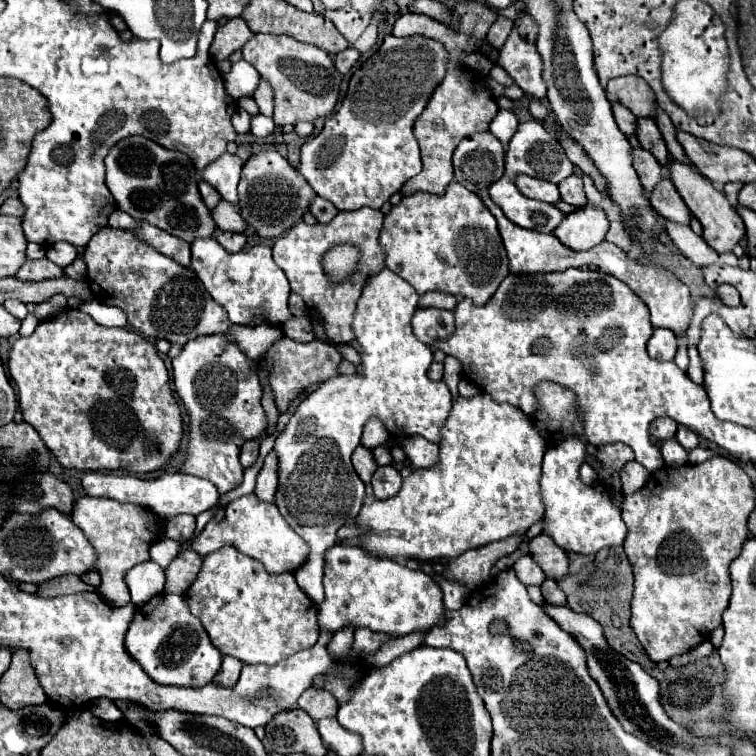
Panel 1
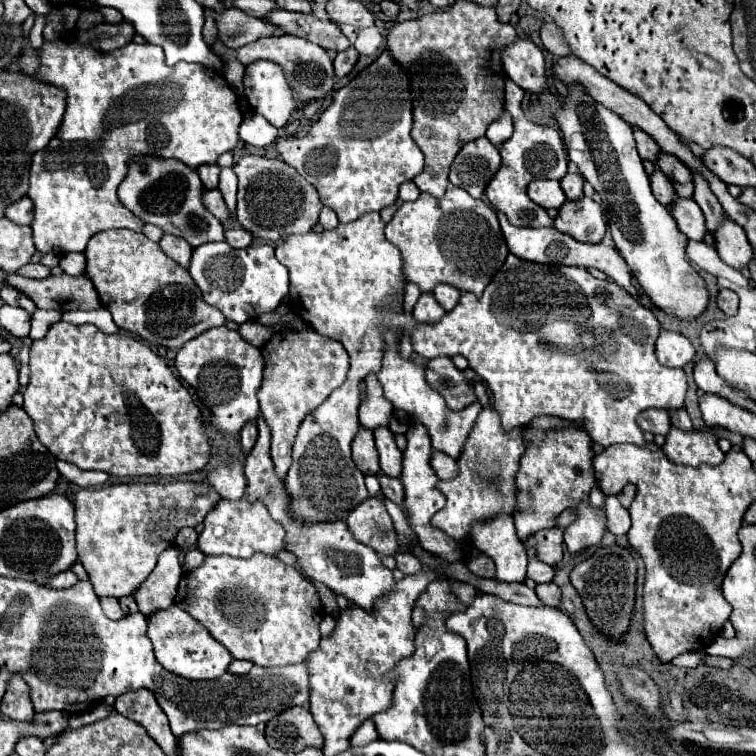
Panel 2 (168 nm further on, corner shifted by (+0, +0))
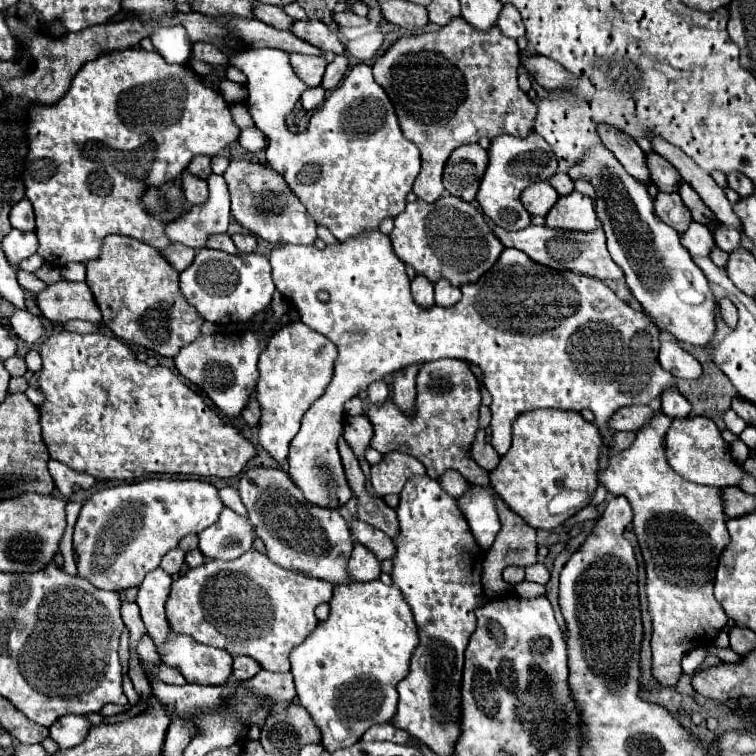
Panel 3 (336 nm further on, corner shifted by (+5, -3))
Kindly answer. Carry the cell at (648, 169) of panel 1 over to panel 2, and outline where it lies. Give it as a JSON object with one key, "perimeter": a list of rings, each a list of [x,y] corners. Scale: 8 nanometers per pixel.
{"perimeter":[[[656,169],[654,175],[650,177],[650,183],[652,183],[652,193],[654,193],[654,197],[656,197],[664,207],[670,209],[670,207],[674,205],[674,201],[676,201],[676,191],[674,191],[672,181],[670,181],[660,169]]]}

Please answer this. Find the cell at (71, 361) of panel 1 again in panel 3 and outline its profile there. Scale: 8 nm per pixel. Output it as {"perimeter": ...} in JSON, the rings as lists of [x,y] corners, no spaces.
{"perimeter":[[[57,332],[51,334],[39,348],[41,360],[43,360],[43,368],[39,372],[39,390],[43,392],[45,400],[43,404],[39,404],[39,424],[43,430],[43,442],[47,444],[47,450],[51,454],[51,458],[67,464],[69,468],[73,468],[75,472],[85,472],[91,474],[97,480],[133,480],[133,478],[143,478],[149,474],[183,474],[183,476],[219,476],[219,478],[231,478],[237,476],[243,466],[255,456],[255,448],[253,444],[243,438],[239,434],[237,428],[233,428],[231,424],[225,424],[211,408],[205,406],[203,398],[199,394],[195,394],[191,388],[187,388],[171,370],[163,368],[163,366],[147,366],[145,362],[137,360],[135,352],[123,344],[117,338],[109,338],[105,334],[73,334],[73,332]]]}

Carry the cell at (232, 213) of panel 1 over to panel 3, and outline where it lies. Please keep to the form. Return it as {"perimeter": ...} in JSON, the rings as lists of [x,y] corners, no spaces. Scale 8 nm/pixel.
{"perimeter":[[[187,170],[181,174],[181,188],[185,194],[185,200],[191,206],[199,206],[205,204],[205,200],[209,198],[209,188],[205,180],[199,180],[197,176],[191,176]]]}

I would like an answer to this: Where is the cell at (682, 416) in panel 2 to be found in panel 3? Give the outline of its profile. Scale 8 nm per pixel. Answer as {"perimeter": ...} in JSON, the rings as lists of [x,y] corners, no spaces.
{"perimeter":[[[669,388],[661,396],[661,408],[663,408],[663,414],[667,414],[669,418],[683,420],[683,418],[687,418],[691,404],[677,392],[677,388]]]}

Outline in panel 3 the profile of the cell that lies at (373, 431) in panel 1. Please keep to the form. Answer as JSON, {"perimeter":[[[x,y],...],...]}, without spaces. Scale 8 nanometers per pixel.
{"perimeter":[[[383,380],[379,382],[373,382],[369,388],[367,388],[367,406],[379,406],[383,402],[387,402],[387,396],[389,396],[389,390],[387,390],[387,384]]]}

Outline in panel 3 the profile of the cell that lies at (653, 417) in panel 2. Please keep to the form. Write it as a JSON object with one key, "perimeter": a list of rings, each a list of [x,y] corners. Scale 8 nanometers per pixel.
{"perimeter":[[[627,406],[615,412],[615,416],[611,418],[611,428],[639,432],[653,418],[653,414],[655,412],[651,406]]]}

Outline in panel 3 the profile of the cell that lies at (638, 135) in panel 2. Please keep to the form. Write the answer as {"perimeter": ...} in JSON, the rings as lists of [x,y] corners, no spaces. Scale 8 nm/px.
{"perimeter":[[[651,152],[651,154],[645,154],[645,162],[647,162],[653,184],[659,190],[663,190],[663,192],[677,192],[679,190],[679,184],[683,182],[683,178],[665,158],[661,158],[657,152]]]}

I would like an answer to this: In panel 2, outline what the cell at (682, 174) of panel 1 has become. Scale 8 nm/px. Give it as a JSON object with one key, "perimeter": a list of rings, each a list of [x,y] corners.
{"perimeter":[[[724,219],[720,229],[714,233],[716,237],[716,251],[720,259],[734,269],[748,267],[748,263],[754,259],[754,249],[746,239],[746,233],[740,225],[736,225],[730,219]]]}

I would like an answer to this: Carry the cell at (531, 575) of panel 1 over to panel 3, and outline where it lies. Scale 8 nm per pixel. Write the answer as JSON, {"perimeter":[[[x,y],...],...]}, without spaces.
{"perimeter":[[[543,564],[527,566],[525,572],[527,572],[529,582],[537,582],[537,584],[547,584],[549,582],[549,572],[547,572],[547,568]]]}

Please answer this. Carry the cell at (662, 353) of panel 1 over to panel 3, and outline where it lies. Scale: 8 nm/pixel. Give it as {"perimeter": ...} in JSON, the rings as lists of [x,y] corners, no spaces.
{"perimeter":[[[677,340],[661,342],[659,350],[659,364],[671,372],[675,378],[687,378],[695,380],[701,376],[701,364],[687,352],[683,350]]]}

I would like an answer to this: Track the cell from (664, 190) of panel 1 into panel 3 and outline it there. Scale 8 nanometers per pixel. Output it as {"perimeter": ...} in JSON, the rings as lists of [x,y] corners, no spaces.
{"perimeter":[[[691,222],[689,228],[681,234],[681,244],[691,252],[691,256],[707,256],[715,242],[711,230],[705,224]]]}

